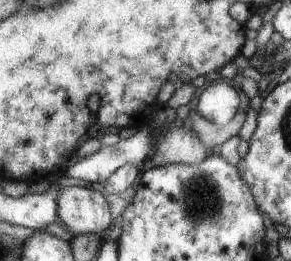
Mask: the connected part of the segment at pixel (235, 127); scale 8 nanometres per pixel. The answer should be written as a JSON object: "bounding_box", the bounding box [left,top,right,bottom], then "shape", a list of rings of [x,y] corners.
{"bounding_box":[187,82,250,149],"shape":[[[205,82],[206,83],[201,87],[196,88],[194,100],[188,105],[190,110],[189,118],[195,120],[195,122],[188,124],[187,127],[189,130],[193,130],[197,136],[205,138],[205,142],[209,142],[210,149],[212,149],[217,145],[222,146],[223,143],[238,135],[242,128],[241,126],[243,126],[247,118],[247,110],[250,108],[250,99],[245,96],[245,100],[241,100],[241,106],[239,106],[239,112],[235,114],[235,118],[231,118],[225,125],[216,125],[203,118],[196,110],[199,96],[201,96],[208,86],[213,84],[211,82]]]}

